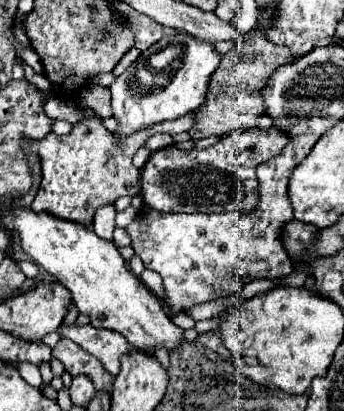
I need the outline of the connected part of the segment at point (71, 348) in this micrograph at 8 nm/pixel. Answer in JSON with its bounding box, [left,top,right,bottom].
[53,338,115,394]

